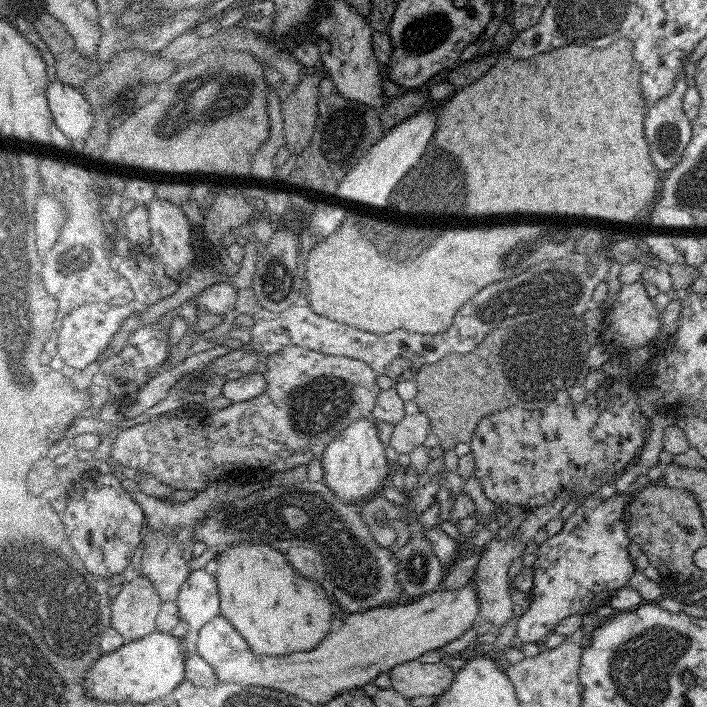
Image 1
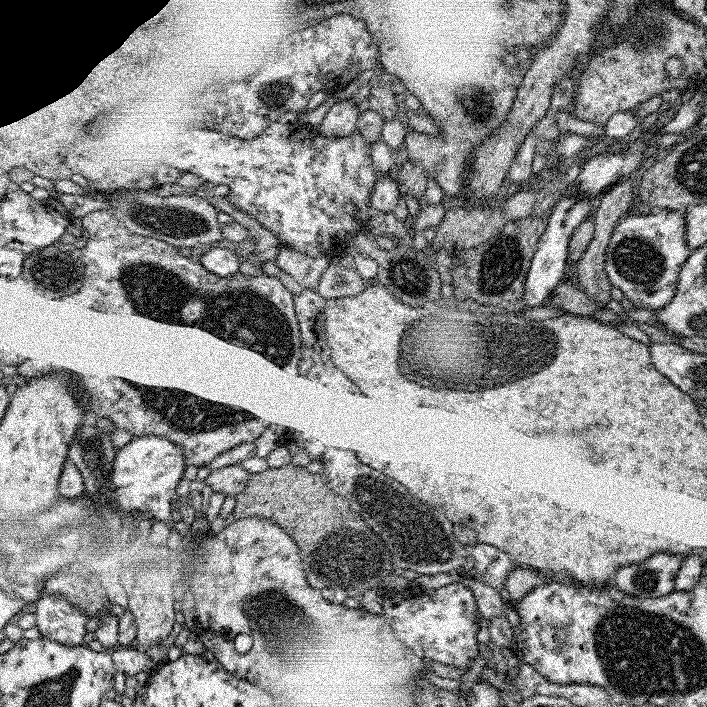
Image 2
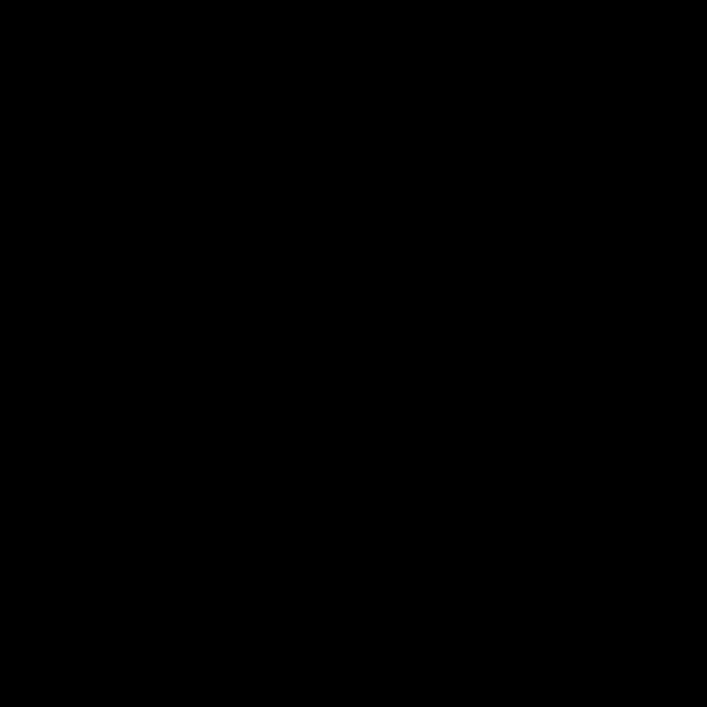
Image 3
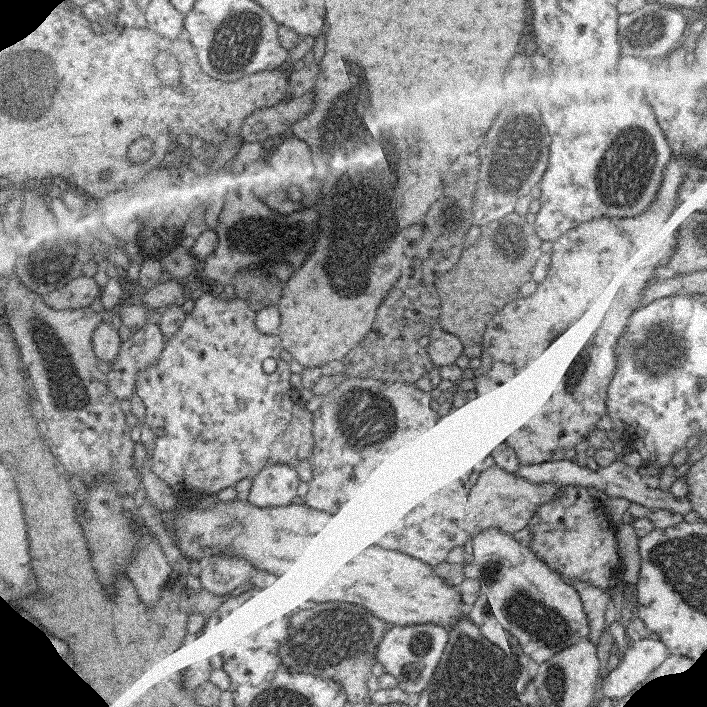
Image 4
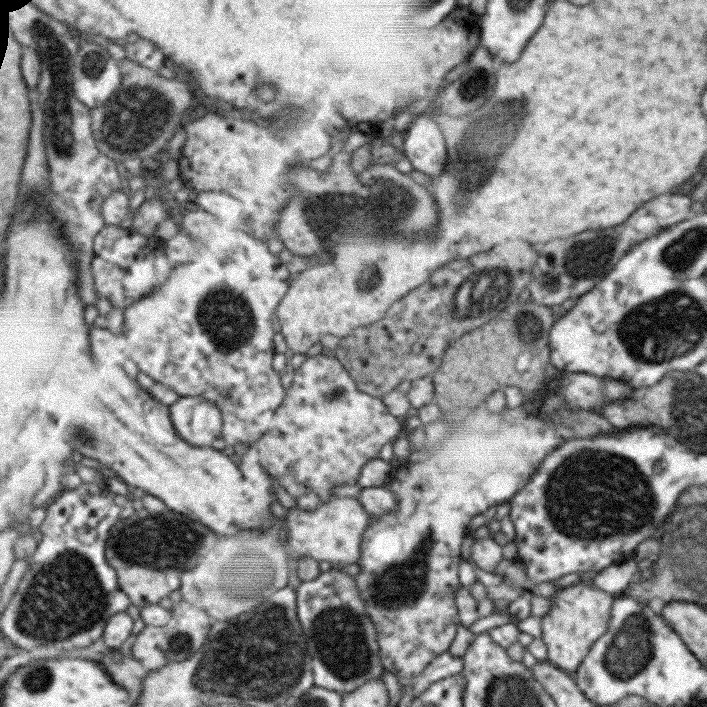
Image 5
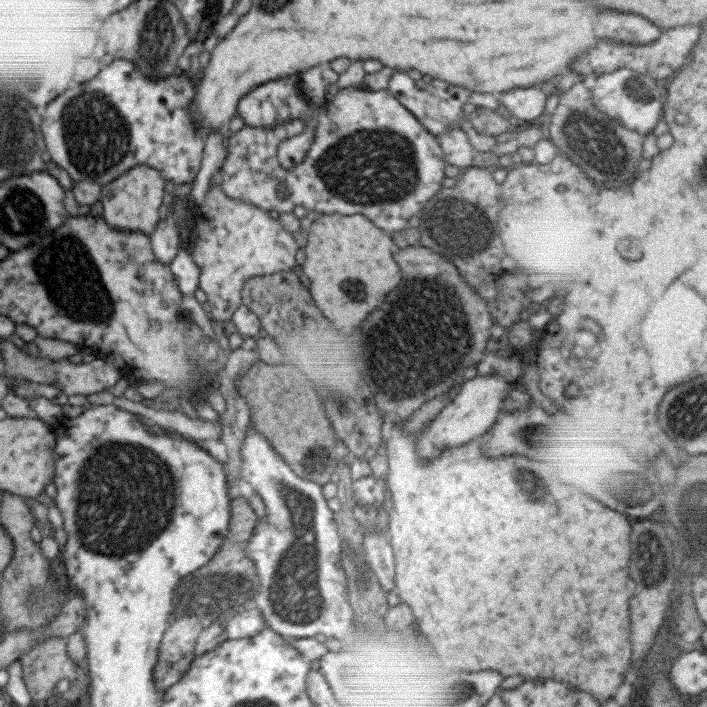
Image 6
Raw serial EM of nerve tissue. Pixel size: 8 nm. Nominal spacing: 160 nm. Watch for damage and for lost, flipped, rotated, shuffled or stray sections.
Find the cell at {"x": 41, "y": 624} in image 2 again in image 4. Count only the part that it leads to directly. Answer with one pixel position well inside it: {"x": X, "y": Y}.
{"x": 570, "y": 531}

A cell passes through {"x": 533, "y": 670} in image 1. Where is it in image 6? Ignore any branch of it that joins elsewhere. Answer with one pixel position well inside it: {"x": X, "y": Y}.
{"x": 19, "y": 450}

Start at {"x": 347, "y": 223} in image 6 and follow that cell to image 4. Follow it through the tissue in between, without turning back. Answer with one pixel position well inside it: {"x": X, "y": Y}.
{"x": 416, "y": 14}

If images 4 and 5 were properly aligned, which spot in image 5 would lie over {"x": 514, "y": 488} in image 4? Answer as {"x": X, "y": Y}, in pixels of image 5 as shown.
{"x": 397, "y": 519}

